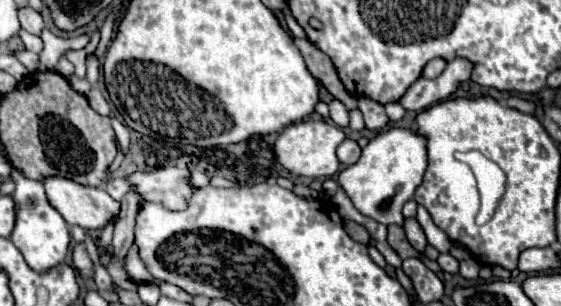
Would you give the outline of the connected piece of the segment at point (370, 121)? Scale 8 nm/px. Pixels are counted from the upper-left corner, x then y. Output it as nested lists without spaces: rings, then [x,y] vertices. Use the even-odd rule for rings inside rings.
[[[361,97],[359,99],[359,109],[363,111],[363,117],[365,117],[365,127],[369,131],[377,131],[377,129],[383,129],[389,119],[385,115],[385,109],[381,103],[375,103],[373,99],[367,99],[367,97]]]

